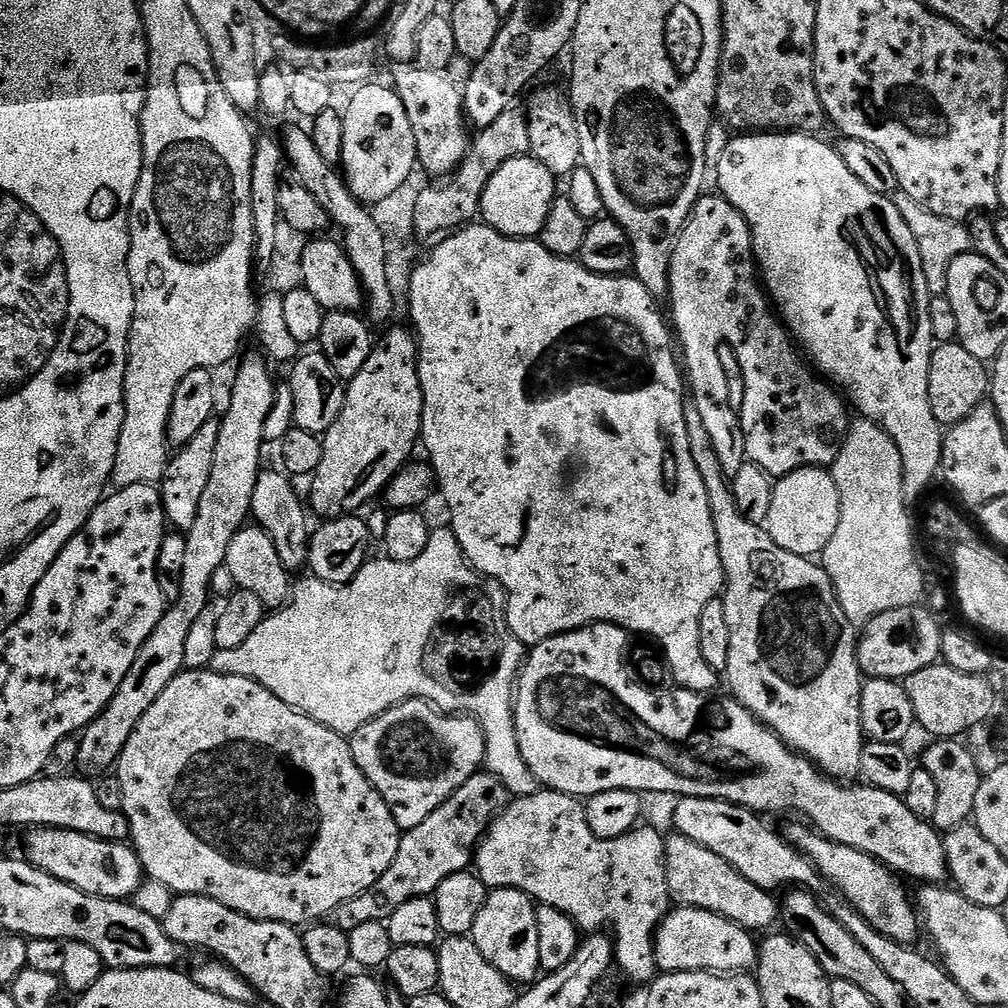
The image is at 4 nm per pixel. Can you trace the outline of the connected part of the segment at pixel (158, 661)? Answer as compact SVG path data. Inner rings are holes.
M248 356L244 361L241 359L240 369L232 380L228 409L224 416L222 412L220 420L218 446L214 450L214 470L210 470L210 482L202 493L198 518L194 518L194 526L185 535L186 558L183 559L178 577L181 592L178 600L165 611L158 626L154 626L150 638L146 638L142 650L138 650L138 658L134 658L134 666L130 666L130 674L122 678L122 686L118 686L114 698L110 698L100 716L91 720L79 737L81 740L76 748L76 764L85 777L100 778L115 769L126 742L130 742L130 734L134 734L134 726L142 722L142 714L146 714L146 710L158 702L158 694L170 686L172 679L185 671L183 655L190 628L209 604L208 587L216 571L224 568L226 550L230 550L234 534L238 534L249 519L254 486L262 471L260 451L266 448L262 426L266 426L266 414L270 414L270 406L276 396L272 376L268 373L269 365L257 356Z

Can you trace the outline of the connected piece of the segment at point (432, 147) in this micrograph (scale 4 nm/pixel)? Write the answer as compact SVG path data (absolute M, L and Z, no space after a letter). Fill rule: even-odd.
M404 66L399 69L394 83L394 91L406 110L406 118L410 118L410 130L414 130L414 146L416 158L421 169L432 175L432 178L444 178L455 172L468 152L470 128L464 115L464 98L461 89L443 72L431 72L415 66Z

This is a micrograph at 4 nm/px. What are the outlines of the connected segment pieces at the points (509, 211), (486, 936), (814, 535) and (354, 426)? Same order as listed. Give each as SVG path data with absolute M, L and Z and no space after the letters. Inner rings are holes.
M529 154L510 158L510 162L506 162L506 166L502 166L494 178L490 178L480 199L479 219L504 236L539 237L546 214L550 214L550 206L558 196L556 184L557 177L552 176L535 156Z
M493 888L486 898L486 906L474 921L470 938L474 946L498 970L517 986L528 986L541 975L538 958L538 918L537 905L532 897L517 888Z
M824 466L794 470L779 477L772 485L772 501L766 530L782 550L816 558L834 538L840 517L840 495L831 471Z
M407 327L391 328L387 329L389 332L381 340L379 337L375 341L370 358L366 358L366 366L358 370L353 380L347 381L342 410L334 426L330 426L328 431L323 433L322 462L318 462L318 470L310 477L310 508L313 513L316 511L318 515L324 516L320 518L325 521L359 513L360 507L367 500L374 499L379 492L381 495L387 489L389 482L398 475L401 468L413 459L412 451L418 448L424 399L416 365L416 337Z

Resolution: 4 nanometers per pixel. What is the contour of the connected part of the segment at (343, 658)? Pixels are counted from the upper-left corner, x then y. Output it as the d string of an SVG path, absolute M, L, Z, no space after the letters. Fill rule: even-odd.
M433 527L430 534L430 542L426 542L426 550L414 558L414 562L394 562L387 558L369 559L358 570L358 574L347 584L327 584L315 578L307 578L300 585L295 585L290 599L283 608L275 609L271 614L265 615L264 620L242 642L242 646L234 646L234 650L222 650L217 648L210 665L211 671L223 676L241 676L257 680L270 694L274 694L286 706L314 718L322 726L334 730L340 736L351 737L366 722L381 716L386 710L398 706L407 700L425 700L427 704L433 704L442 712L449 714L467 714L474 720L479 720L480 729L484 732L484 764L491 775L497 776L508 788L513 797L529 796L538 790L536 776L526 766L522 758L522 750L518 746L518 734L516 733L516 713L514 711L514 689L518 683L518 677L522 667L522 661L526 656L525 645L514 638L514 634L508 628L508 613L506 611L506 593L495 580L476 571L467 560L464 559L464 551L460 549L458 538L453 534L451 527Z

